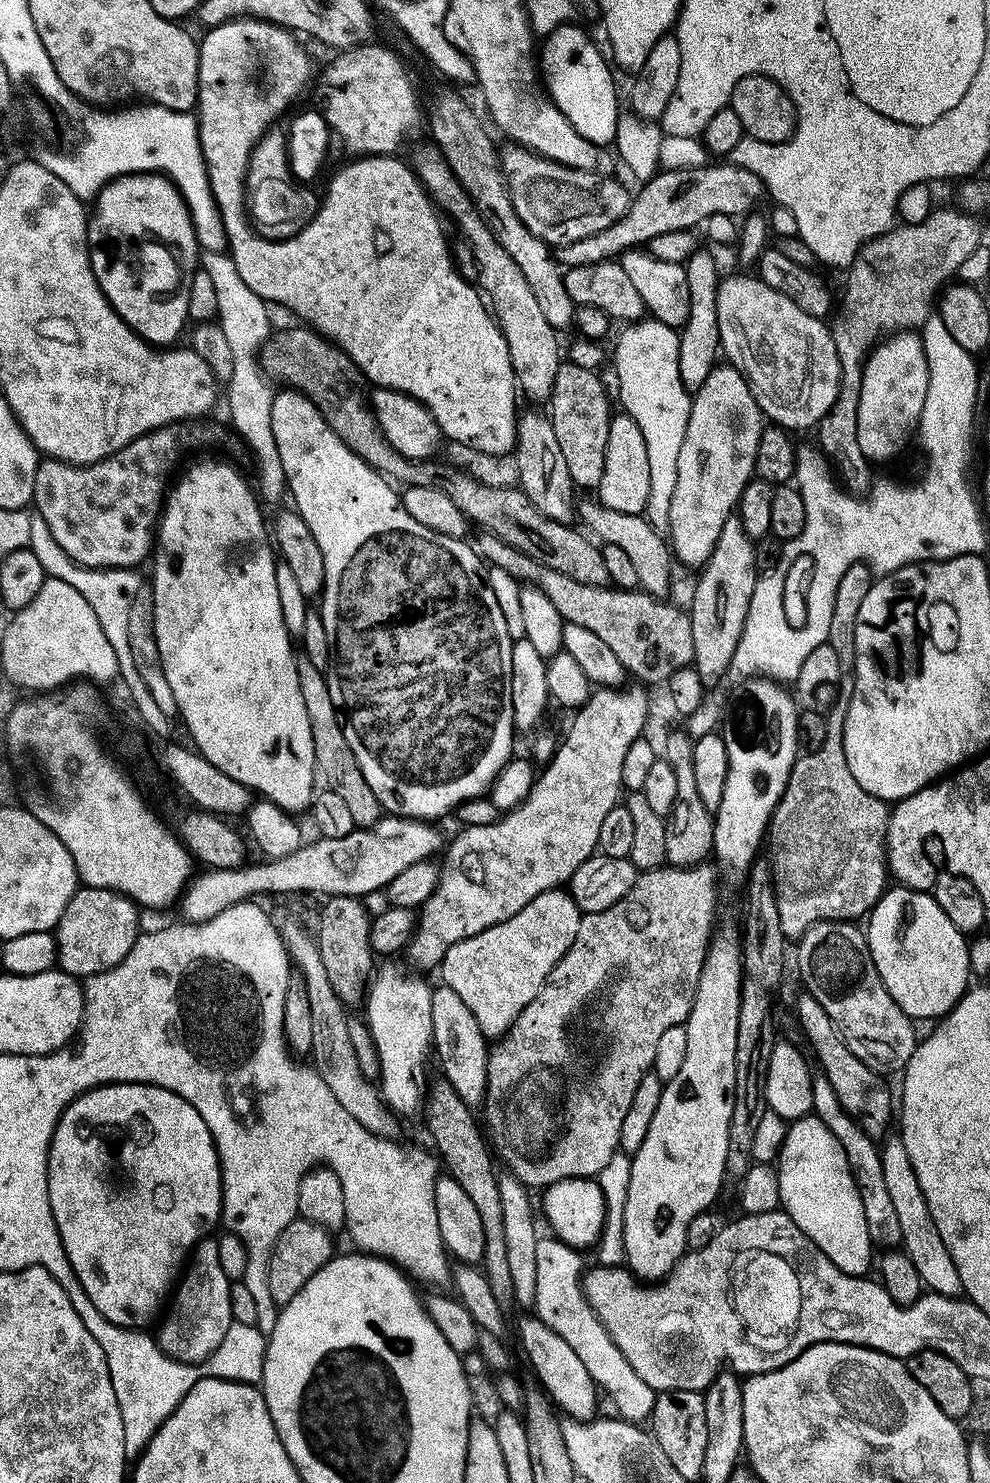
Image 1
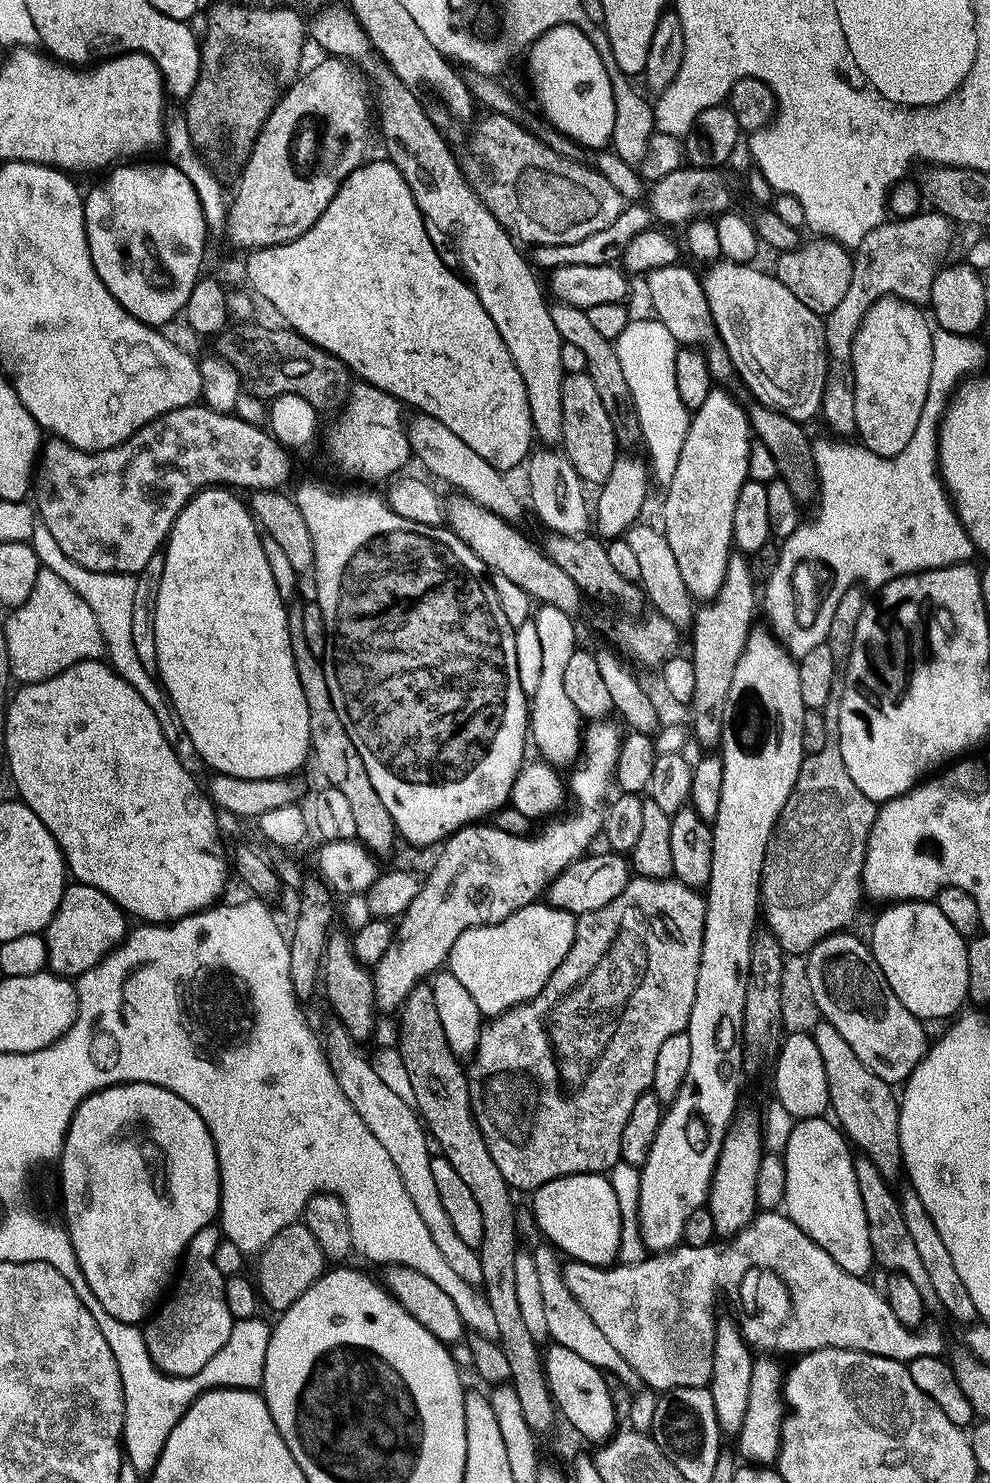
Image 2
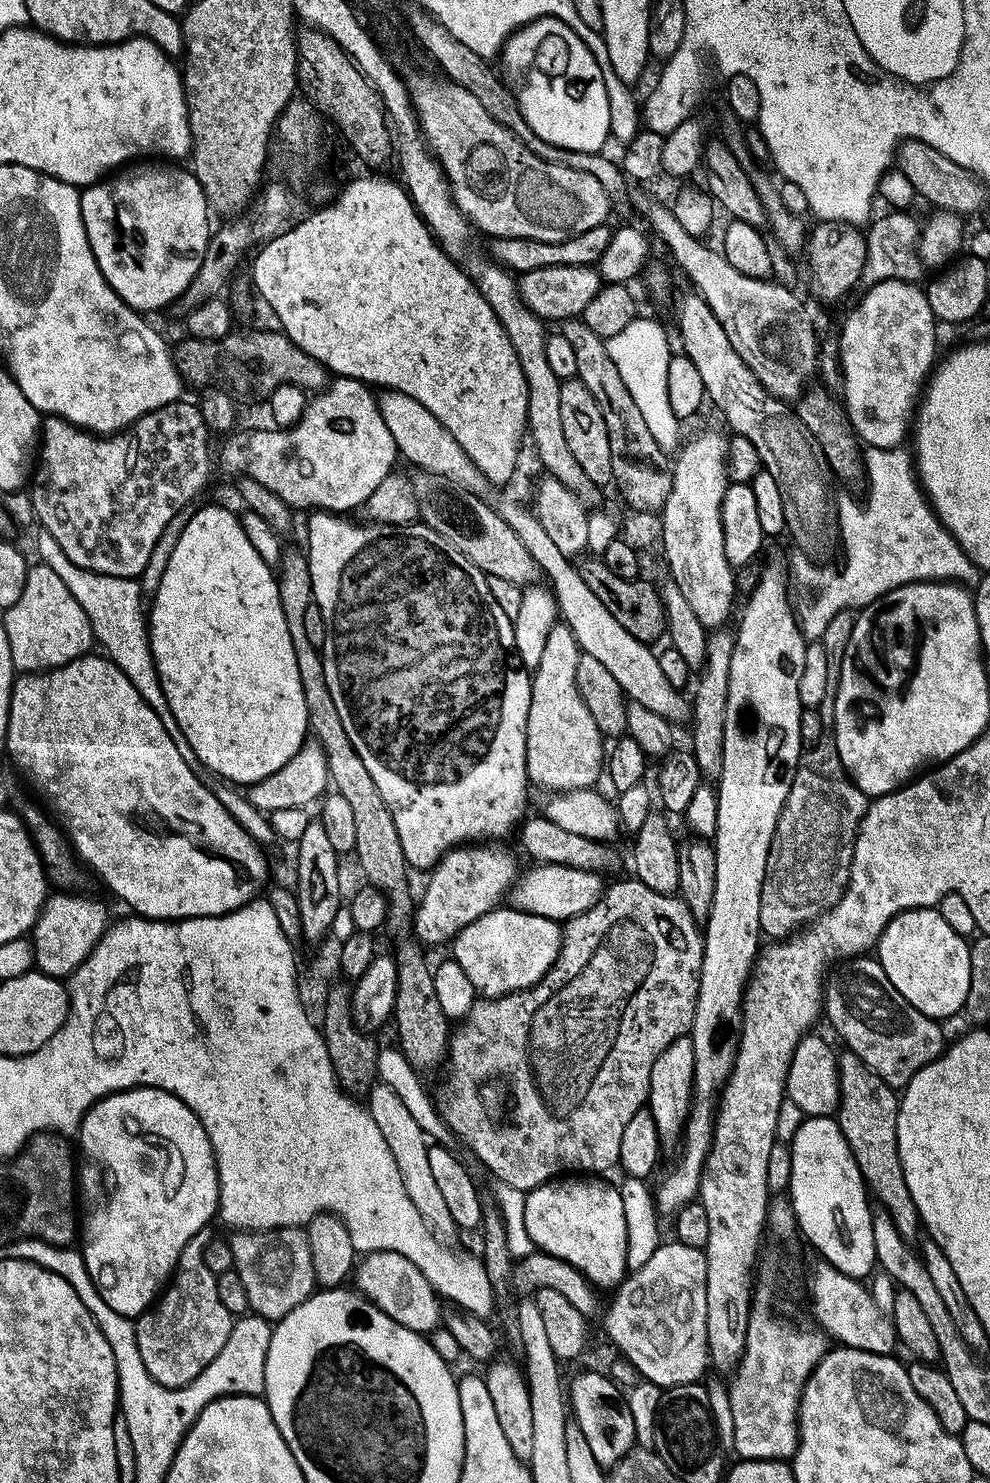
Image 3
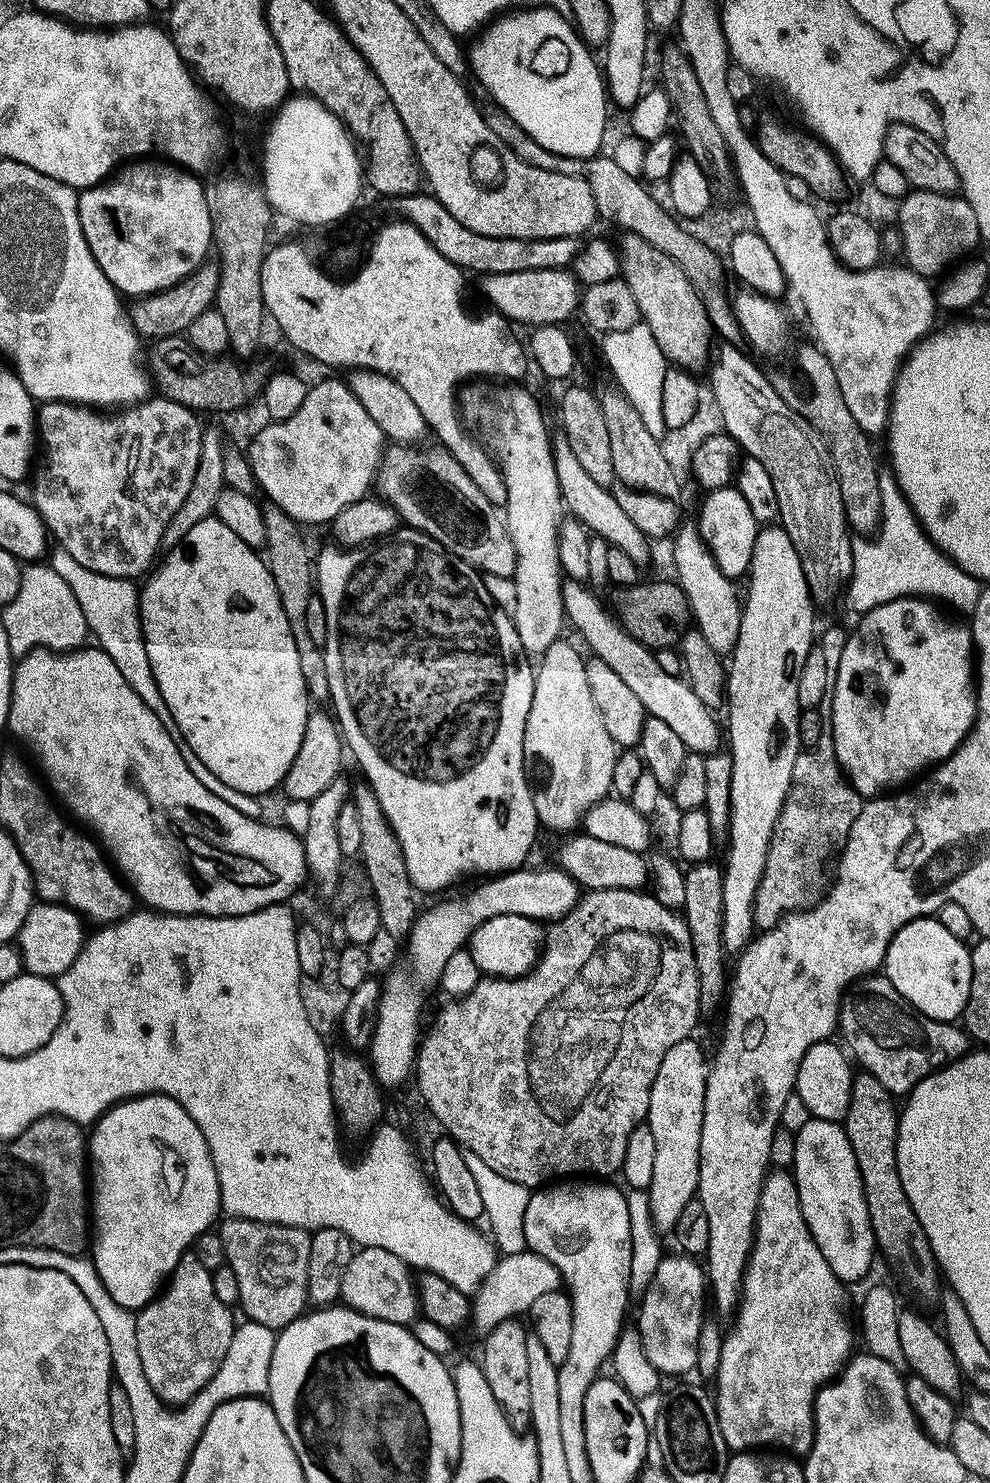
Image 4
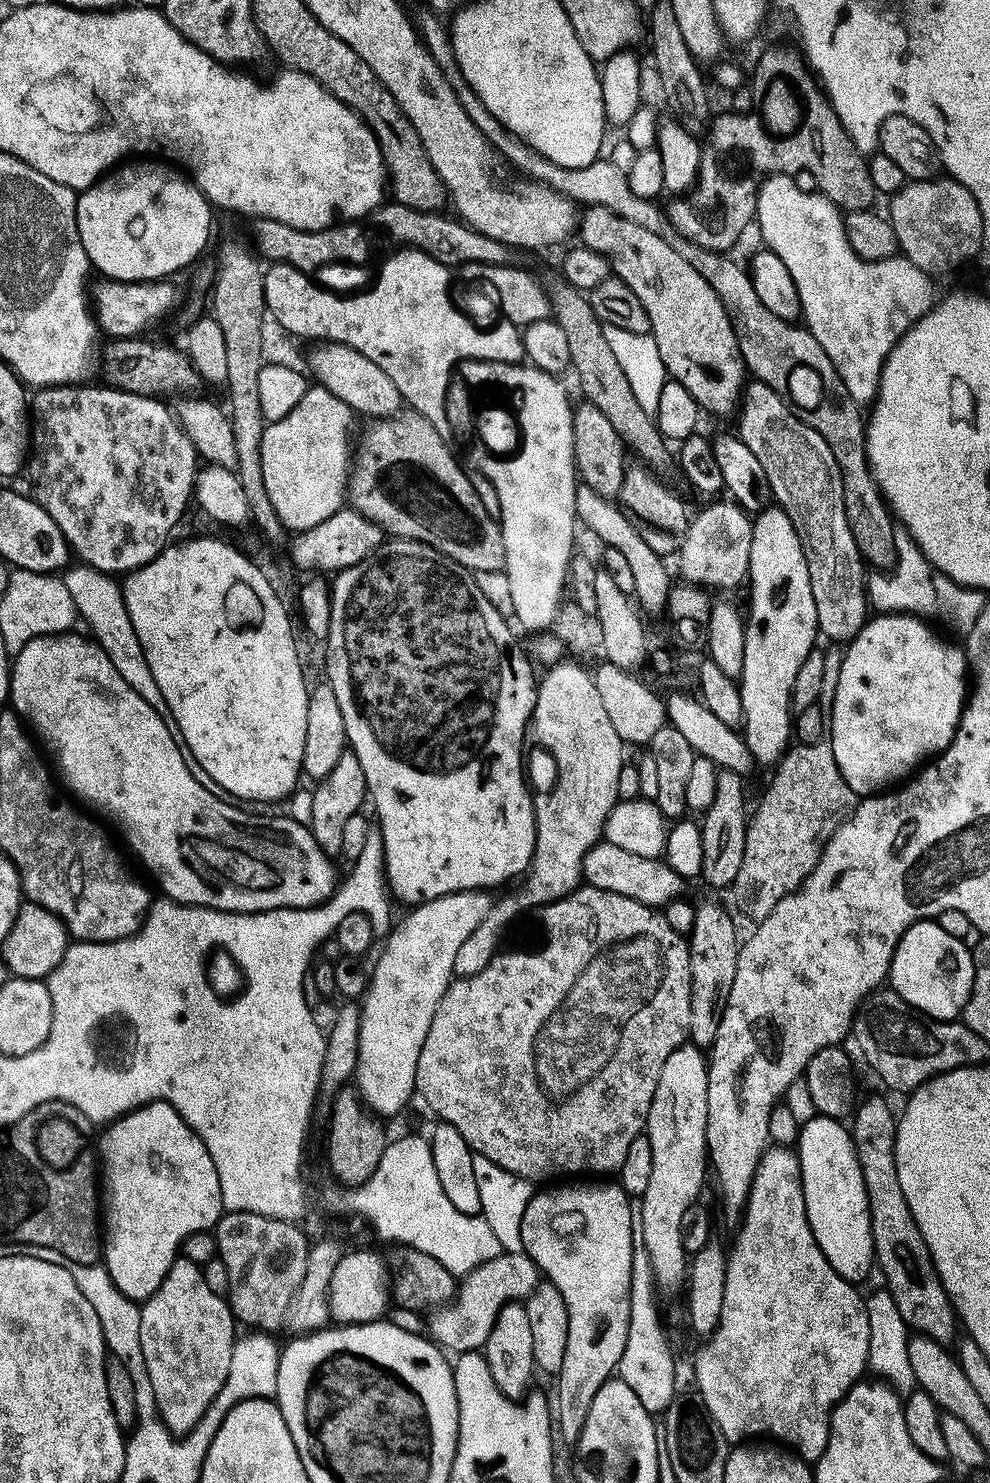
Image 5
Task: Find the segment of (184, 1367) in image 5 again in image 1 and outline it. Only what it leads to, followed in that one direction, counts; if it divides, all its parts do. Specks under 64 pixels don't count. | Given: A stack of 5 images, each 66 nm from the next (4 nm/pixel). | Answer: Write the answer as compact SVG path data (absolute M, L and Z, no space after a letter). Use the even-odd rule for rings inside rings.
M202 1238L196 1243L196 1247L192 1249L187 1261L186 1267L183 1269L182 1275L179 1277L178 1283L175 1285L174 1291L170 1296L170 1304L172 1300L172 1309L168 1313L163 1313L164 1321L160 1324L160 1329L154 1332L154 1339L160 1348L171 1360L180 1360L183 1364L200 1364L201 1362L213 1356L218 1350L218 1346L222 1342L222 1338L226 1338L226 1334L230 1330L230 1326L234 1323L231 1314L231 1286L233 1281L226 1278L225 1272L218 1259L218 1239Z

